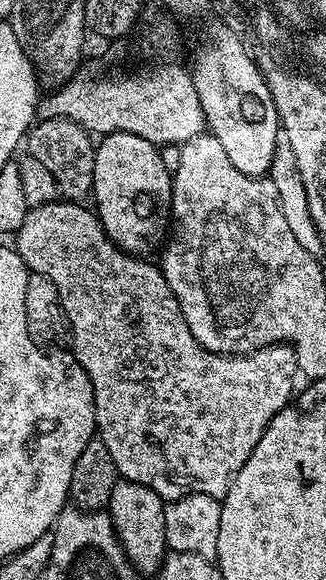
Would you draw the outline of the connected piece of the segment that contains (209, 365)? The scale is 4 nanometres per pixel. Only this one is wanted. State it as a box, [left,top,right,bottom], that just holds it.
[16,199,299,502]

